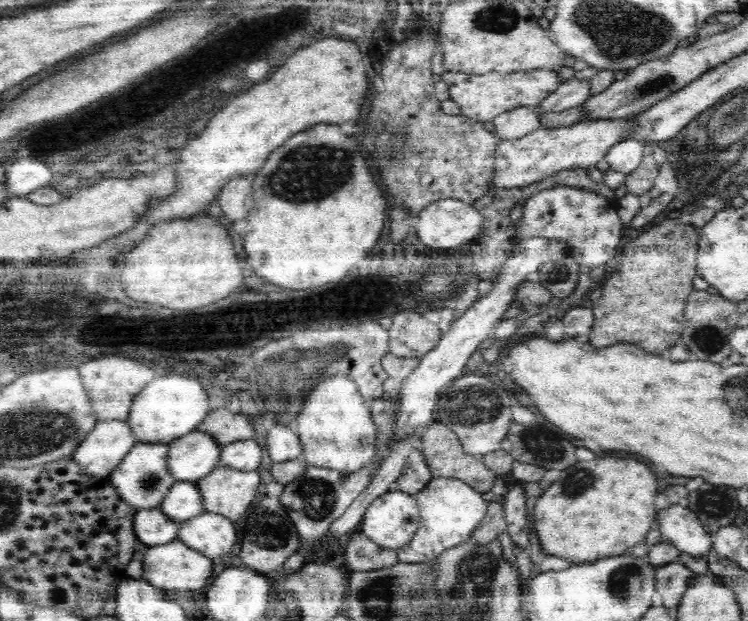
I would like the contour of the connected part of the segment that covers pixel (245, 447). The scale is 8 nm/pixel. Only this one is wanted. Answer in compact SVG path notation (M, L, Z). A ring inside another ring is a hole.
M256 438L231 442L222 447L217 466L228 466L236 470L255 470L262 460L262 448Z

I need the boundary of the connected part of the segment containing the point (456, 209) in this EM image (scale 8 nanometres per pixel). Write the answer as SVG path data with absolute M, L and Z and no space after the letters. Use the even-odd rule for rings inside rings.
M442 198L418 214L417 235L432 248L456 248L469 243L483 228L483 216L455 198Z

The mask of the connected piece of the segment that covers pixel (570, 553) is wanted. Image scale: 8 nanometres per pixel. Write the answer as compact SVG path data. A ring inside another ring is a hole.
M596 458L578 460L574 466L560 471L558 480L542 493L534 505L534 522L542 550L550 556L574 558L572 562L590 562L592 558L614 557L628 553L628 548L636 546L646 538L654 520L656 506L654 498L658 494L658 484L650 468L638 460L622 458Z

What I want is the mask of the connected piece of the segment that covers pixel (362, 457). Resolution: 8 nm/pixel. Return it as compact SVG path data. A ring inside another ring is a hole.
M335 374L320 381L307 394L302 412L298 413L295 431L299 433L305 462L317 467L330 468L346 473L360 470L374 457L376 450L376 423L370 414L370 403L358 391L356 383L344 374Z

